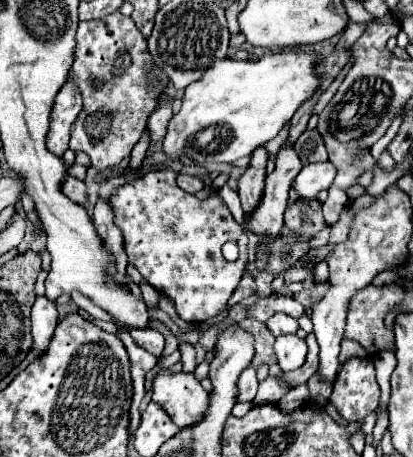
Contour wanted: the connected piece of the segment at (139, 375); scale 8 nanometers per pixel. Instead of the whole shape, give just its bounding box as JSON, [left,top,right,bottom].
[116,332,158,438]

